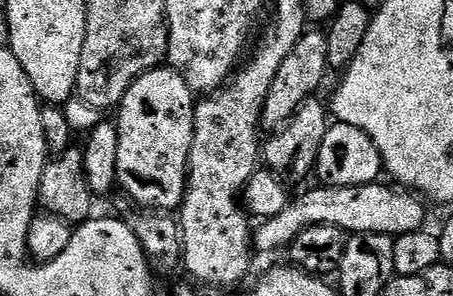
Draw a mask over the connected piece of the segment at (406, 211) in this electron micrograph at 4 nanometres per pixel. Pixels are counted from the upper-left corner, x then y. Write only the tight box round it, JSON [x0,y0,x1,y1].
[252,181,427,251]

